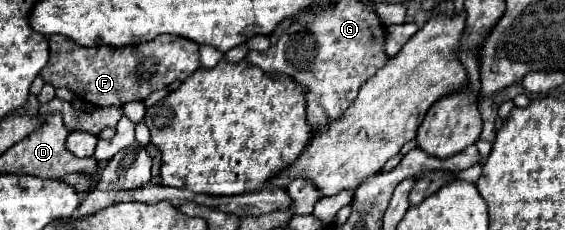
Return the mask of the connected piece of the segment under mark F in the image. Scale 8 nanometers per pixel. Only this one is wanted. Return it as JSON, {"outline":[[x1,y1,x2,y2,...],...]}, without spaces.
{"outline":[[50,35,50,61,40,77,54,85,66,87,84,103,96,107,122,107,130,101,144,101,152,91,164,89,174,81,186,81,200,67,200,45,174,35,160,35,152,41,112,47,96,43,82,47,66,35]]}

